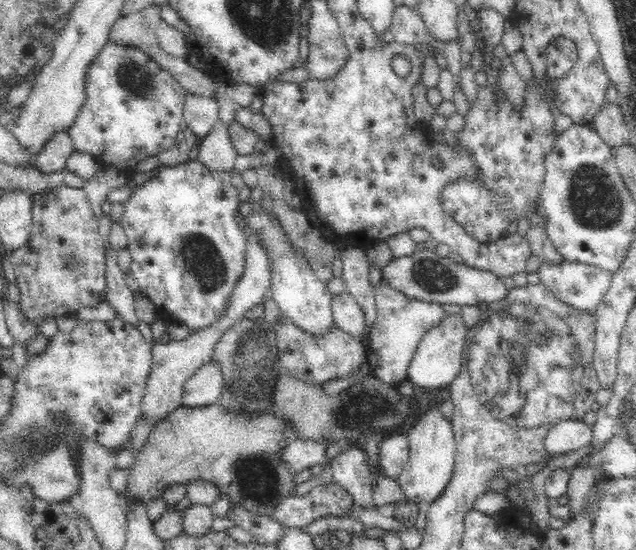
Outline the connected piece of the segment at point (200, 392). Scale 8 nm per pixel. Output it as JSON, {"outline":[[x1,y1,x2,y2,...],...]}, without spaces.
{"outline":[[212,362,199,367,182,385,180,406,187,408,206,407,216,404,220,395,222,376]]}

